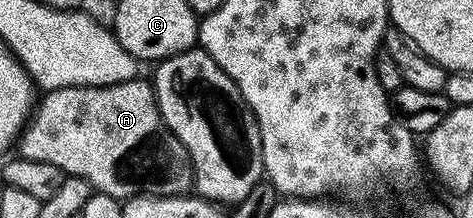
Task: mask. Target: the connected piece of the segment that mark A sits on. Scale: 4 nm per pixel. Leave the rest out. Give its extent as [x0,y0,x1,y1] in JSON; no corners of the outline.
[17,77,195,201]

